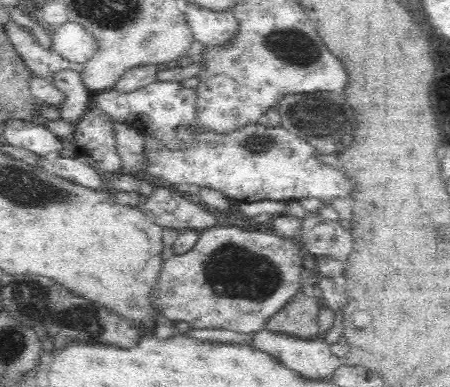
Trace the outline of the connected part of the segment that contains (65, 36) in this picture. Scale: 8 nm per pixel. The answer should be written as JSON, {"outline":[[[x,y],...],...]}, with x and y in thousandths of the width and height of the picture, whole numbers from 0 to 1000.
{"outline":[[[151,52],[138,65],[111,78],[116,129],[129,137],[136,160],[184,165],[204,152],[216,137],[218,114],[213,98],[187,67]]]}

